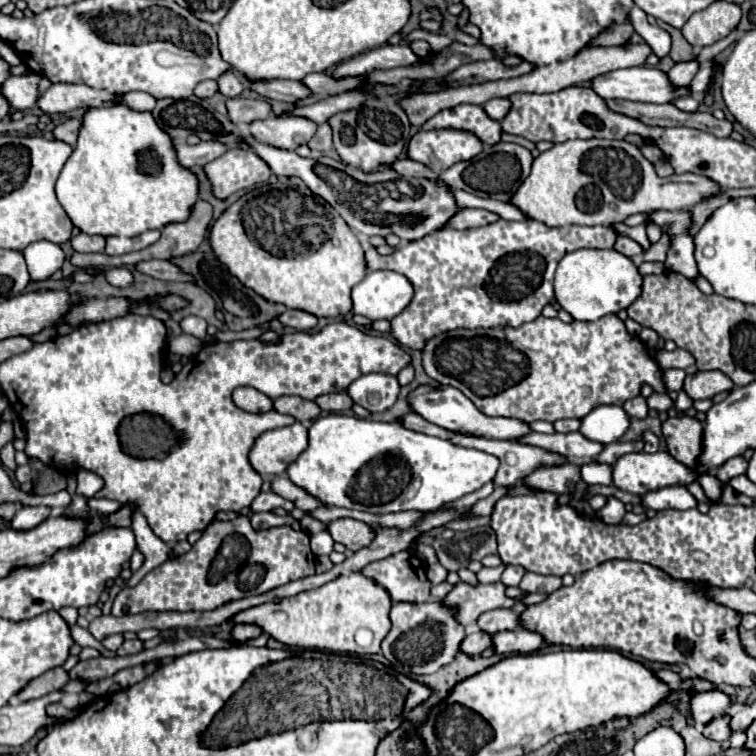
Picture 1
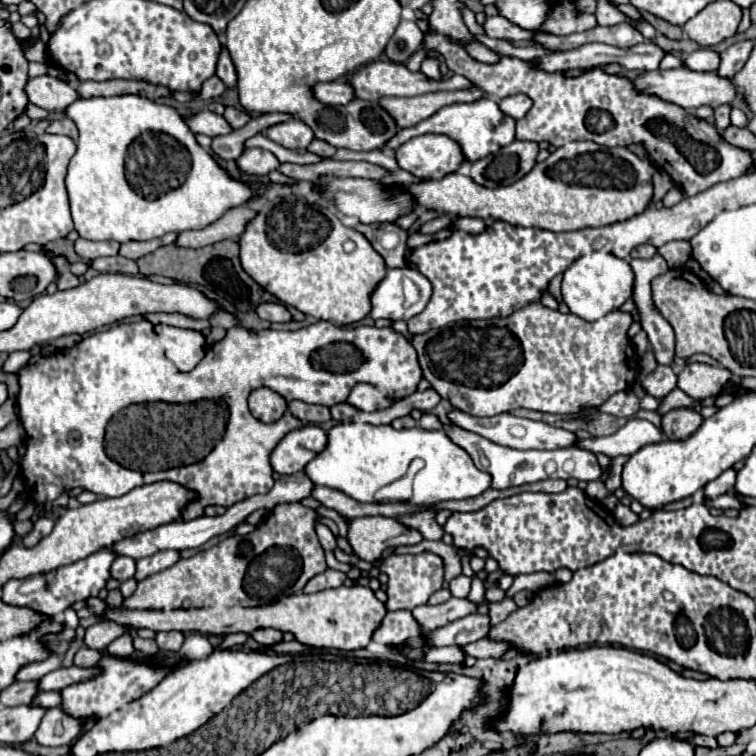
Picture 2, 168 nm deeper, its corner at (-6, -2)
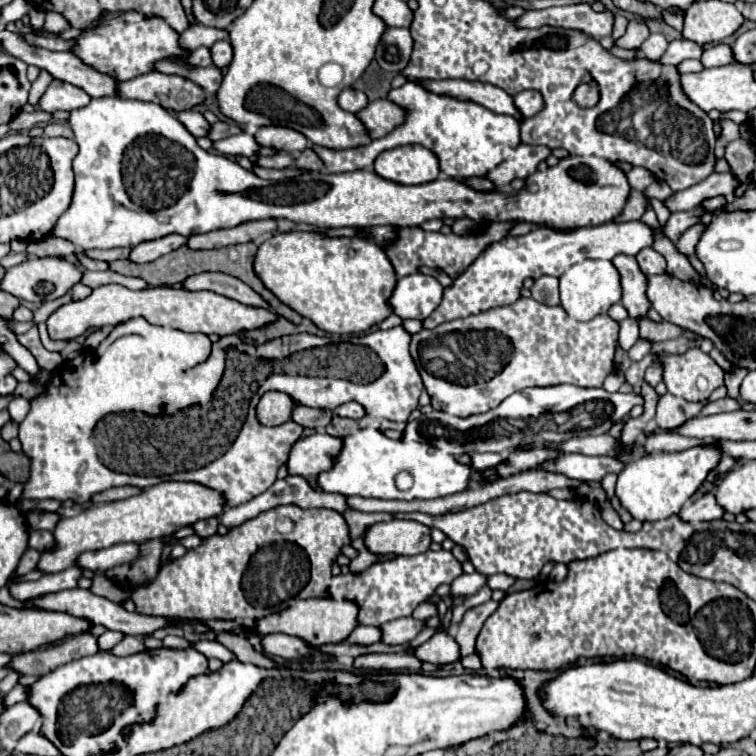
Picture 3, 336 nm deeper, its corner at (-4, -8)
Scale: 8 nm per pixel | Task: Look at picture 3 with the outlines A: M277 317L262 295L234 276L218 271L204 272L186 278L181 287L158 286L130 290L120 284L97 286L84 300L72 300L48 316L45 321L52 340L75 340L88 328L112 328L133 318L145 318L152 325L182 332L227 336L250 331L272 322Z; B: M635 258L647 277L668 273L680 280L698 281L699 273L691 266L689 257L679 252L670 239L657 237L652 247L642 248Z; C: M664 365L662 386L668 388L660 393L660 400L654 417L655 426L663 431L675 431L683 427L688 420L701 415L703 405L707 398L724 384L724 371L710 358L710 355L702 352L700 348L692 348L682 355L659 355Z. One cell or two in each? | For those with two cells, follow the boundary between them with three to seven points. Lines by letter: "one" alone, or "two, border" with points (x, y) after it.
A: two, border (181, 286), (190, 290), (206, 289), (215, 291), (250, 307), (261, 307), (270, 311)
B: two, border (651, 247), (663, 257), (666, 264), (666, 272)
C: two, border (664, 391), (687, 401), (701, 402), (703, 404)

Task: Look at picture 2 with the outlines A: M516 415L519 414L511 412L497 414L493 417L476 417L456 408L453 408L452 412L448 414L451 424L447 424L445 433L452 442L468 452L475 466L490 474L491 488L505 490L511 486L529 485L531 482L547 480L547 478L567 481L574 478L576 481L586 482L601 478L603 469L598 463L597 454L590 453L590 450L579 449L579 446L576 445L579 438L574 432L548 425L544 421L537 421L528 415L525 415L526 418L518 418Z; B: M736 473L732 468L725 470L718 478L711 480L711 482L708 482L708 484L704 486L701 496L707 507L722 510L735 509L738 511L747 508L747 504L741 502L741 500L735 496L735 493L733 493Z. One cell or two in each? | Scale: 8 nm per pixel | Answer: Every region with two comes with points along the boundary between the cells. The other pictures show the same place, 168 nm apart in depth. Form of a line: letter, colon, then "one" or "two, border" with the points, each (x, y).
A: two, border (451, 424), (514, 448), (553, 449), (575, 445)
B: two, border (732, 492), (728, 491), (704, 500)

